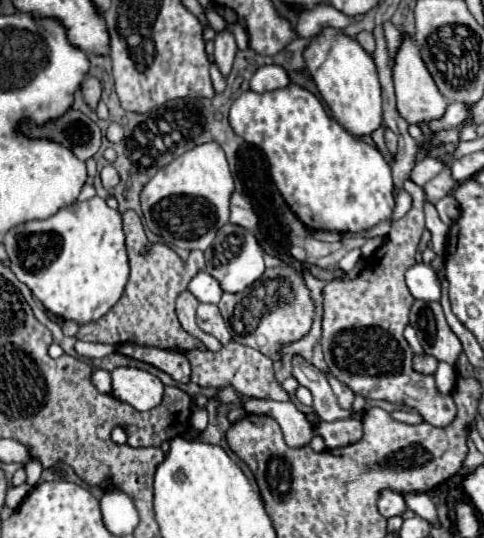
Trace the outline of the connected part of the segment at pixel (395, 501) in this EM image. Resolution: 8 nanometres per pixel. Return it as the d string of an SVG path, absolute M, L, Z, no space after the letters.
M383 490L381 496L379 496L379 512L385 516L385 518L393 518L393 516L403 516L409 508L405 504L405 498L401 494L395 494L395 492L389 492L389 490Z

